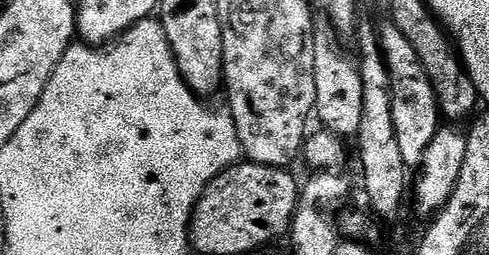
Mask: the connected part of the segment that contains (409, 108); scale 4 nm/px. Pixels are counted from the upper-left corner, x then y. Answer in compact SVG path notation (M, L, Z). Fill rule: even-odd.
M384 23L384 27L381 27L381 46L383 58L391 71L393 125L397 129L397 145L401 145L401 157L405 157L407 168L417 169L423 160L425 149L429 149L429 141L433 141L441 126L439 102L413 45L409 45L409 37L405 37L405 33L401 33L401 29L397 29L394 23Z

